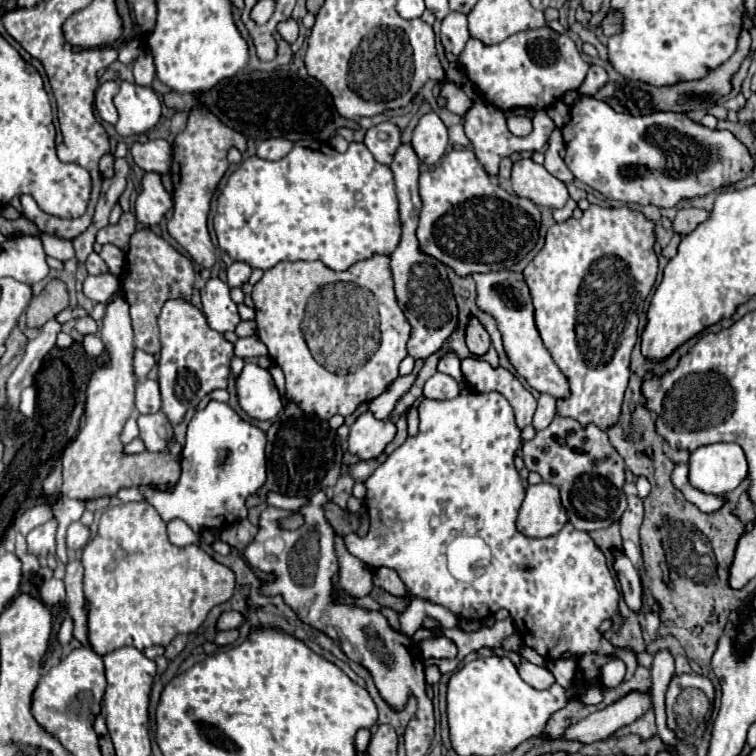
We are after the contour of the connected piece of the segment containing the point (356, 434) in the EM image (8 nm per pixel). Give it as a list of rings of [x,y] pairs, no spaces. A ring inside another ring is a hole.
[[[364,412],[350,428],[348,452],[360,460],[372,460],[384,452],[394,434],[396,426],[390,420],[376,420],[370,412]]]

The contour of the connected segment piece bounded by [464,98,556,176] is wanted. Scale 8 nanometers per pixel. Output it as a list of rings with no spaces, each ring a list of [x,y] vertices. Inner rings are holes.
[[[476,98],[474,106],[466,112],[464,116],[464,130],[466,130],[466,136],[470,138],[472,142],[472,150],[476,152],[478,148],[478,162],[484,166],[484,170],[490,174],[490,176],[496,176],[498,174],[498,164],[502,158],[514,154],[514,152],[536,152],[536,150],[542,150],[544,144],[548,142],[552,130],[556,128],[556,124],[552,122],[552,119],[546,114],[546,110],[537,110],[532,118],[533,130],[530,136],[526,138],[518,138],[514,134],[510,134],[510,130],[506,128],[506,118],[500,110],[496,110],[494,106],[486,104],[484,100]]]

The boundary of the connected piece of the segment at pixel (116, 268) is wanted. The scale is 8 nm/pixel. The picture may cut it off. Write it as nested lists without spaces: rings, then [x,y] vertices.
[[[104,244],[100,256],[108,264],[108,270],[114,276],[120,276],[122,274],[122,270],[124,270],[124,254],[122,254],[120,248],[116,248],[114,244]]]

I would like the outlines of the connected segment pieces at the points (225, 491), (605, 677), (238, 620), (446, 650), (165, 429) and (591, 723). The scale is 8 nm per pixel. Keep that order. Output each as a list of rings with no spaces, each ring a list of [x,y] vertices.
[[[212,400],[204,410],[198,410],[194,418],[190,420],[190,430],[186,436],[186,446],[182,450],[182,476],[174,488],[168,490],[152,490],[152,488],[140,488],[140,492],[146,496],[146,500],[156,508],[160,518],[164,522],[170,522],[174,518],[184,520],[196,534],[204,530],[222,530],[228,524],[246,518],[248,510],[244,506],[248,494],[254,494],[264,482],[266,482],[266,434],[242,420],[226,402]]]
[[[608,660],[602,668],[600,668],[600,682],[606,686],[606,688],[616,688],[622,678],[624,678],[624,662],[620,660]]]
[[[230,610],[230,612],[224,612],[224,614],[220,616],[220,620],[218,620],[218,630],[238,628],[238,626],[244,624],[244,622],[246,622],[246,616],[244,616],[242,612],[234,612],[234,610]]]
[[[446,636],[440,638],[430,638],[420,642],[420,652],[424,658],[456,658],[456,644],[448,640]]]
[[[164,412],[138,416],[138,426],[140,426],[140,438],[144,440],[146,450],[150,452],[166,452],[168,442],[174,440],[172,424]]]
[[[630,692],[628,696],[620,698],[616,704],[612,704],[604,710],[598,710],[584,720],[570,724],[562,738],[578,740],[582,744],[604,740],[610,734],[614,734],[618,728],[628,726],[628,724],[636,722],[638,718],[642,718],[650,708],[652,708],[652,704],[650,704],[648,692]]]

